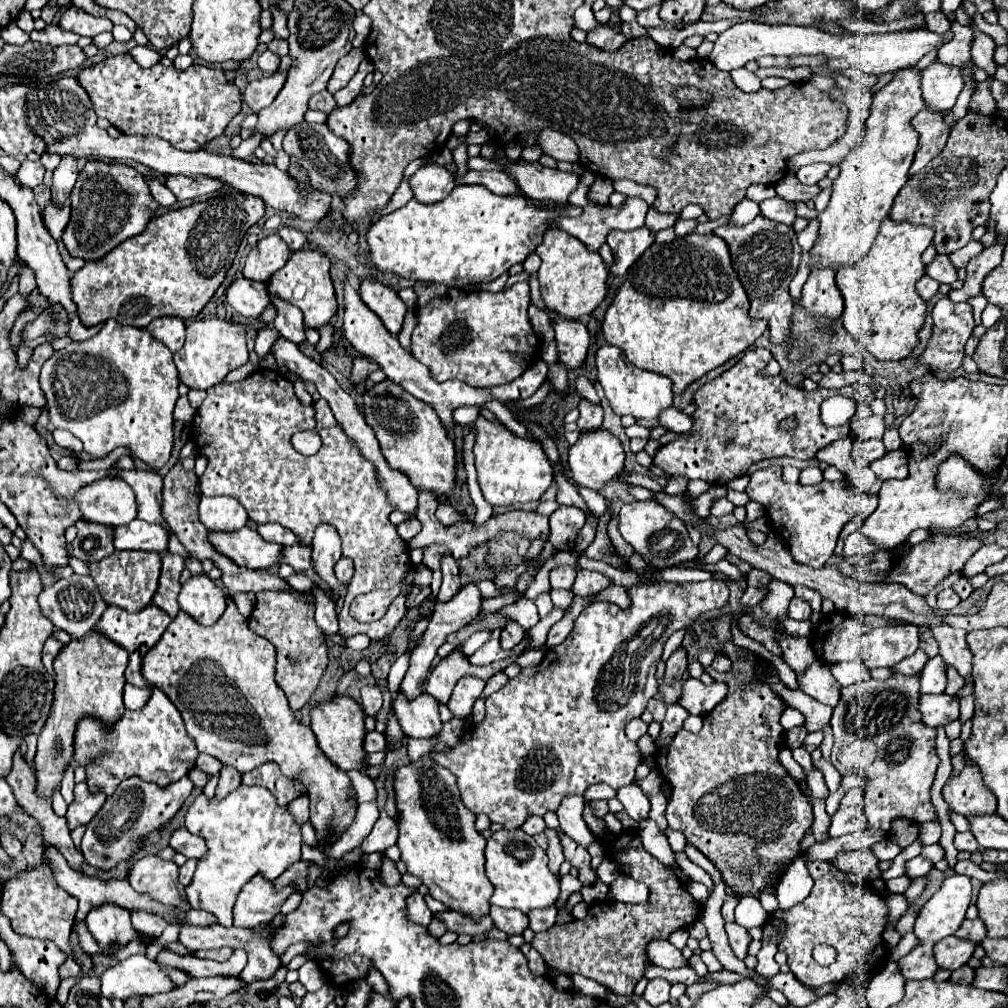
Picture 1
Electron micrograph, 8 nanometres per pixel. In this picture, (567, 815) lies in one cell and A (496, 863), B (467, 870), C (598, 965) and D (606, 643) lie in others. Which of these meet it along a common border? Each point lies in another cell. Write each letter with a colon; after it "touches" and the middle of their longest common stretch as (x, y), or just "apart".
A: apart
B: apart
C: touches (587, 823)
D: touches (565, 799)

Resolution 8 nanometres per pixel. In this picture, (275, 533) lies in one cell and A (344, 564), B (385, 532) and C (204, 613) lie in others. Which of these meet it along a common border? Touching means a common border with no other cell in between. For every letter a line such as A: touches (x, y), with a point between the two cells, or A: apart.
A: apart
B: touches (284, 526)
C: apart

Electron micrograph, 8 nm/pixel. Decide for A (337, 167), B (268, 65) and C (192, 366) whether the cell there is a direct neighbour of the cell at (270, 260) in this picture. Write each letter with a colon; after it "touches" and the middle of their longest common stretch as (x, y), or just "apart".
A: apart
B: apart
C: apart

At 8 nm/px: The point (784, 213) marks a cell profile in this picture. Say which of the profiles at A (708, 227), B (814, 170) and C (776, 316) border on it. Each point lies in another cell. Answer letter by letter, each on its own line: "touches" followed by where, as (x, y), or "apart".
A: apart
B: apart
C: touches (774, 220)

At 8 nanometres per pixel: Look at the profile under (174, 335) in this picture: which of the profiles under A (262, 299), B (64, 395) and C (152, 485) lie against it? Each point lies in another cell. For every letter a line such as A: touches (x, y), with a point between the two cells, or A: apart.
A: apart
B: touches (159, 340)
C: apart

